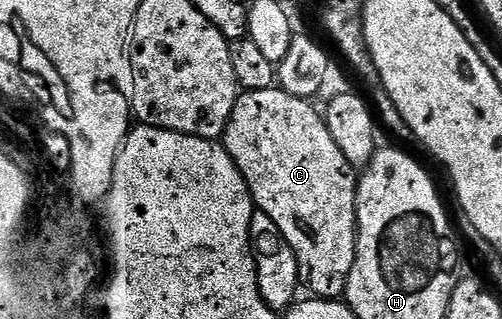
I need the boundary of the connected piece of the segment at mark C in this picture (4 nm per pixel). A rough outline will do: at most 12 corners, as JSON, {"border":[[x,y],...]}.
{"border":[[243,91],[224,143],[319,299],[345,295],[358,179],[326,117]]}

